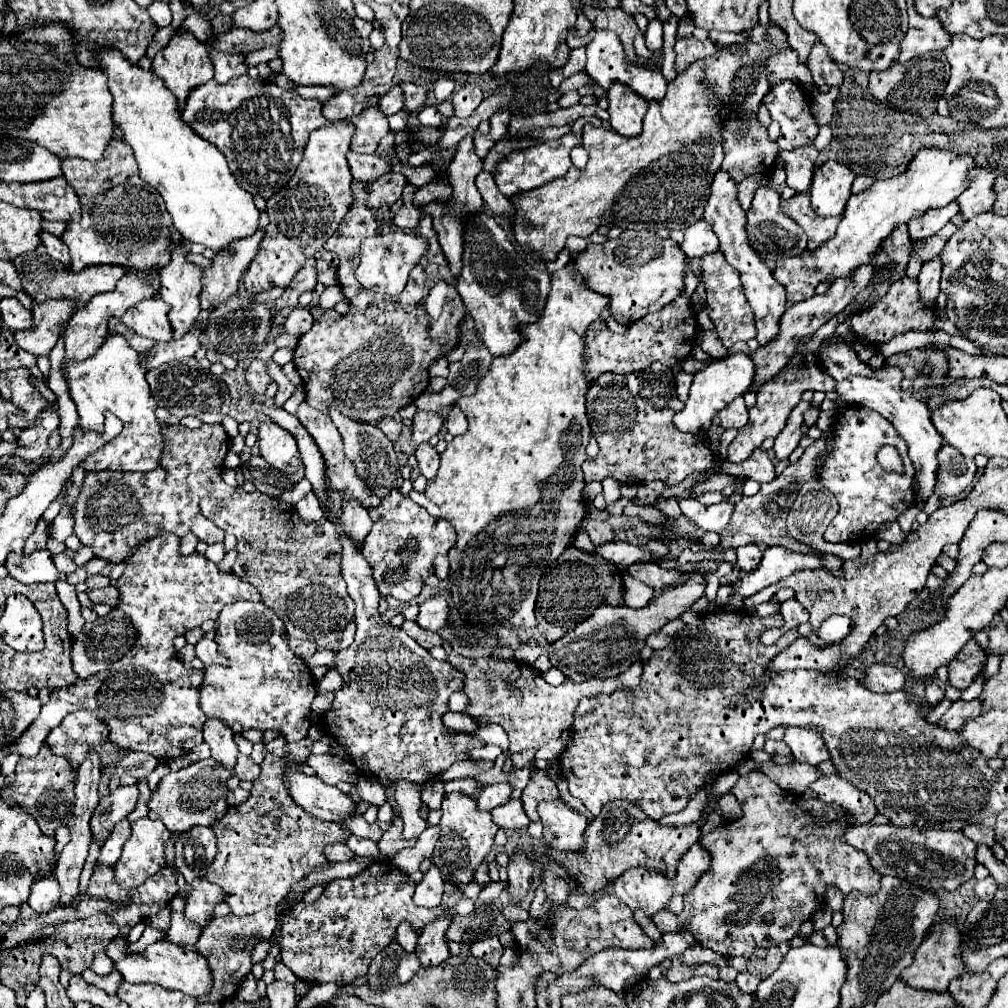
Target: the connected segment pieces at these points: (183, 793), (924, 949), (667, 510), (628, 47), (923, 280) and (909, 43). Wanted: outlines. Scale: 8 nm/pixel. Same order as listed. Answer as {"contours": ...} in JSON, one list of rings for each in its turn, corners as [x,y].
{"contours":[[[[212,758],[200,760],[182,770],[176,770],[176,772],[170,772],[160,780],[158,790],[152,792],[152,798],[148,804],[148,808],[150,808],[148,818],[162,820],[166,824],[166,828],[172,832],[190,830],[190,826],[194,826],[194,824],[212,826],[214,822],[218,822],[218,818],[222,818],[222,814],[226,814],[224,810],[228,810],[226,782],[232,776],[234,776],[232,770],[218,766],[218,762],[214,762]]],[[[954,918],[942,920],[938,924],[932,926],[930,934],[926,936],[926,940],[918,946],[916,954],[914,954],[914,962],[912,966],[908,966],[906,970],[902,970],[902,980],[914,988],[924,988],[924,990],[946,990],[950,980],[958,978],[964,972],[962,960],[960,960],[960,932],[958,932],[958,924]]],[[[675,497],[667,500],[656,501],[654,507],[673,520],[678,519],[682,514],[682,512],[680,512],[680,507]]],[[[590,6],[592,10],[588,12],[592,24],[596,30],[600,28],[608,28],[608,30],[614,30],[624,46],[624,52],[626,52],[626,60],[628,62],[634,62],[636,60],[636,50],[634,50],[634,36],[638,34],[638,26],[634,22],[634,18],[630,14],[626,14],[624,10],[620,8],[606,8],[606,6],[600,6],[600,8],[594,8]]],[[[934,258],[924,262],[918,284],[920,284],[920,298],[922,300],[936,300],[940,290],[940,276],[942,276],[942,258]]],[[[914,2],[908,4],[908,16],[910,16],[910,26],[906,38],[902,40],[902,52],[896,62],[908,62],[914,56],[922,56],[934,50],[944,50],[950,44],[952,34],[944,30],[942,22],[938,22],[936,16],[922,18],[914,10]]]]}

